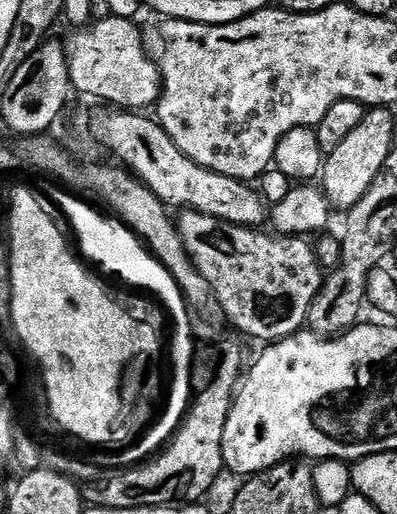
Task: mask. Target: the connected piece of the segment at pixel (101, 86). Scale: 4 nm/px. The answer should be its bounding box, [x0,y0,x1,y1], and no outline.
[66,18,163,112]

